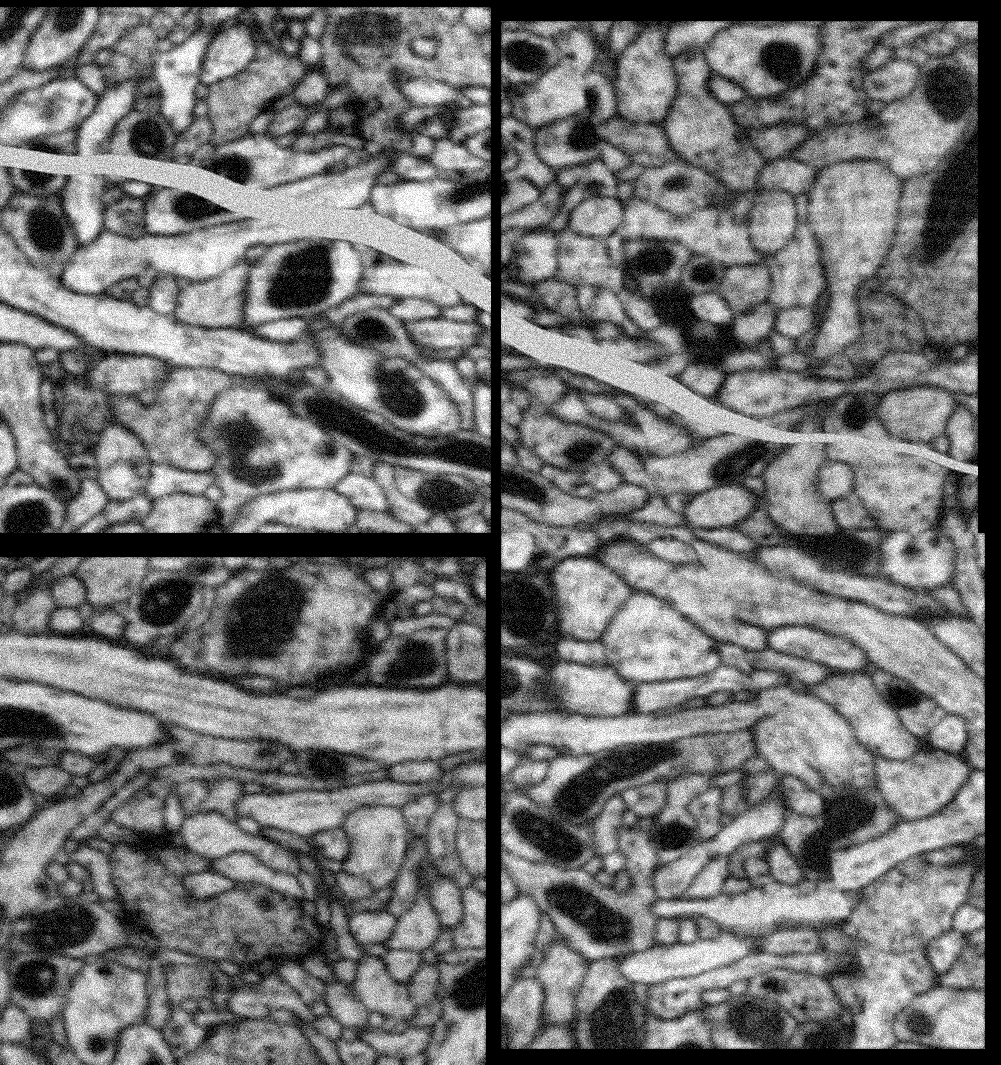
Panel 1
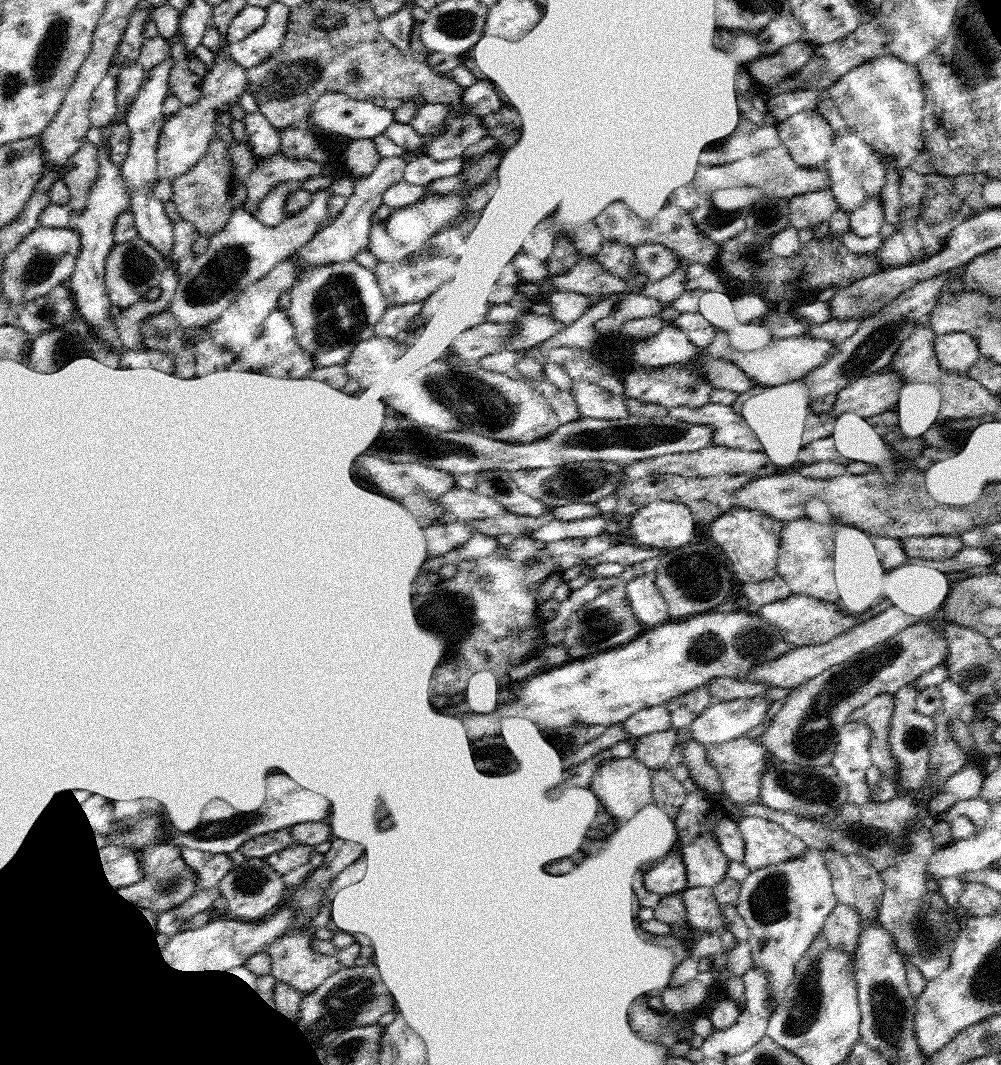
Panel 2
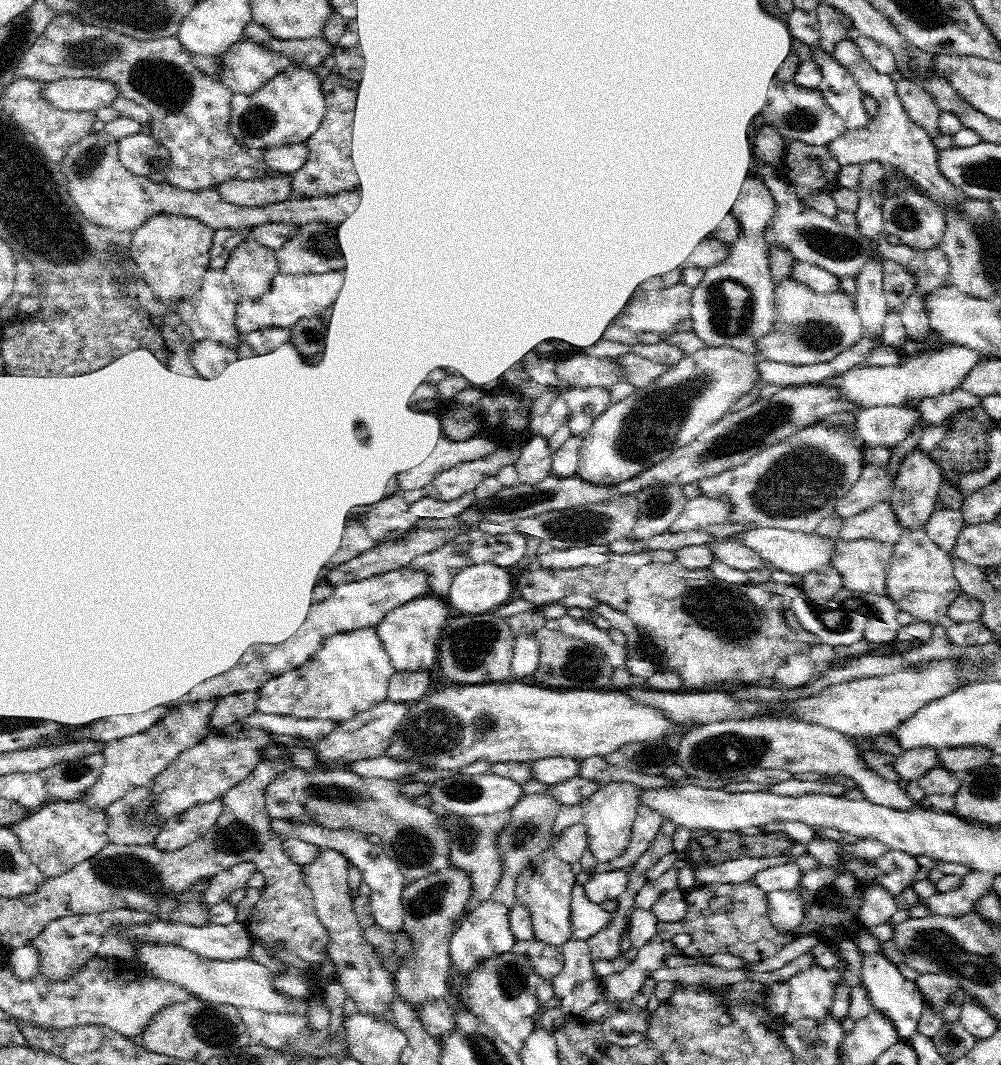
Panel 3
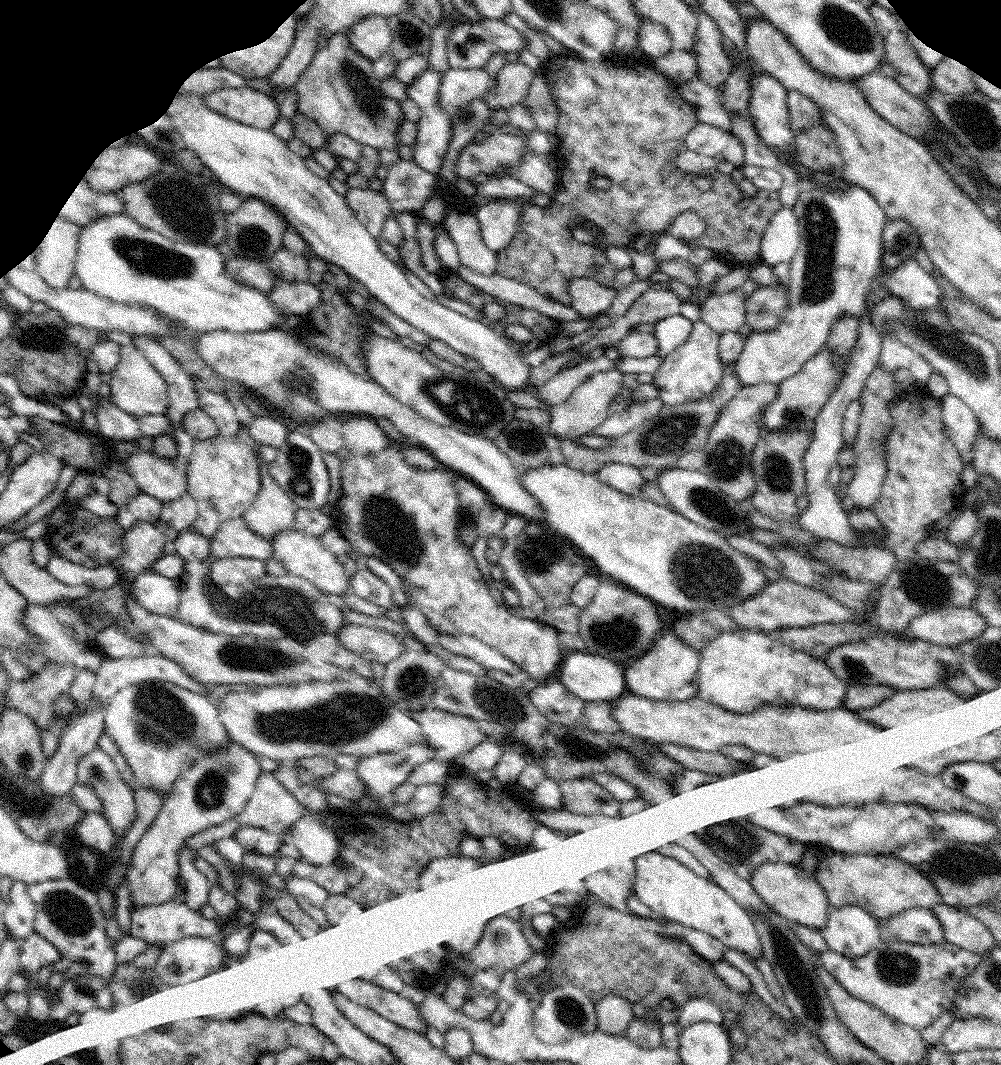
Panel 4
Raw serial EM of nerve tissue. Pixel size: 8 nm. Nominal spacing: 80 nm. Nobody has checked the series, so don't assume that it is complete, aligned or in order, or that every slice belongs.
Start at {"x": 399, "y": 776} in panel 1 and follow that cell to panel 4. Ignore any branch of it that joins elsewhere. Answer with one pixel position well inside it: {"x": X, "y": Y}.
{"x": 626, "y": 479}

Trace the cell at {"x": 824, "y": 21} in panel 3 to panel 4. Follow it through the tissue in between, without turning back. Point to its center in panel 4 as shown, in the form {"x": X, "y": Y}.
{"x": 1, "y": 967}

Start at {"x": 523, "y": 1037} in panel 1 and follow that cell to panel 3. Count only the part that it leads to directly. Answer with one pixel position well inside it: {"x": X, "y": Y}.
{"x": 438, "y": 1019}

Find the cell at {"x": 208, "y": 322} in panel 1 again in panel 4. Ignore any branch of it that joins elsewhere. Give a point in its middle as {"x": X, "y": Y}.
{"x": 160, "y": 727}

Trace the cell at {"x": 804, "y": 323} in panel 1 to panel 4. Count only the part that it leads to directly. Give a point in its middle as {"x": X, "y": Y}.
{"x": 705, "y": 1046}

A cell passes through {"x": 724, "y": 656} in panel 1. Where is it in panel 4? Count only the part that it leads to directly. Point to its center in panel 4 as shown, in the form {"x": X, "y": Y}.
{"x": 860, "y": 697}

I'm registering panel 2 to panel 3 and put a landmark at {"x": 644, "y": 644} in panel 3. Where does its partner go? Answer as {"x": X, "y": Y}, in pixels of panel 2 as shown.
{"x": 528, "y": 628}

